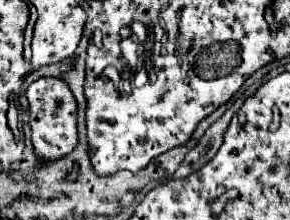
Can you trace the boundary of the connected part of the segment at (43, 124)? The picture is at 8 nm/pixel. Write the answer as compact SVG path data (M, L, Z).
M41 77L27 89L27 99L31 105L31 129L33 129L33 147L35 153L43 159L55 161L77 145L77 103L67 87L67 83L51 77Z

